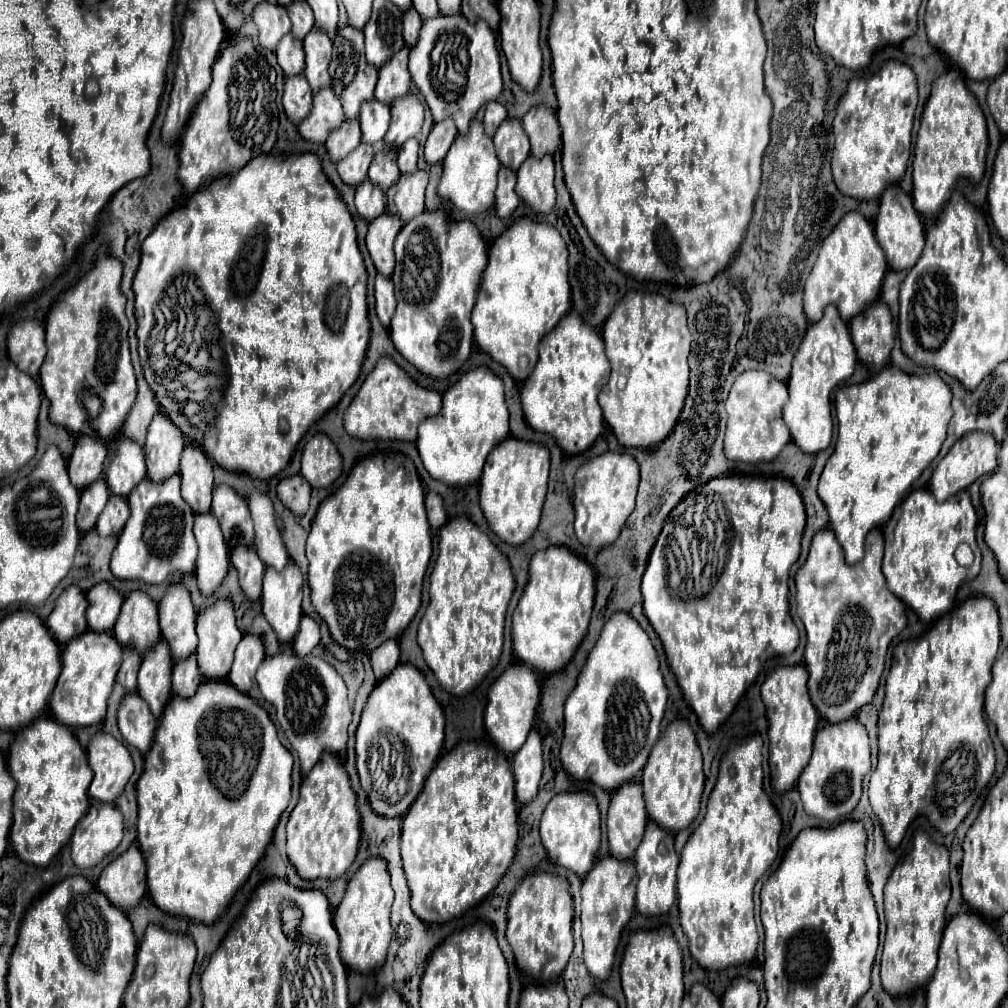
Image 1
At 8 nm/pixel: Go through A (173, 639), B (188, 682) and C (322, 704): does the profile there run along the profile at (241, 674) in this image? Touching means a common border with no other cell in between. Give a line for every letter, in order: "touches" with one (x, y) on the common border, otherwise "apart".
A: apart
B: apart
C: touches (255, 673)

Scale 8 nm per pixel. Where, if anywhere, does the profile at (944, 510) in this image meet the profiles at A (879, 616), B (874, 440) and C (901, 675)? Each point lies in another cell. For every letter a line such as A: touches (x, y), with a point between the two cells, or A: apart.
A: touches (883, 573)
B: touches (895, 507)
C: touches (943, 615)

